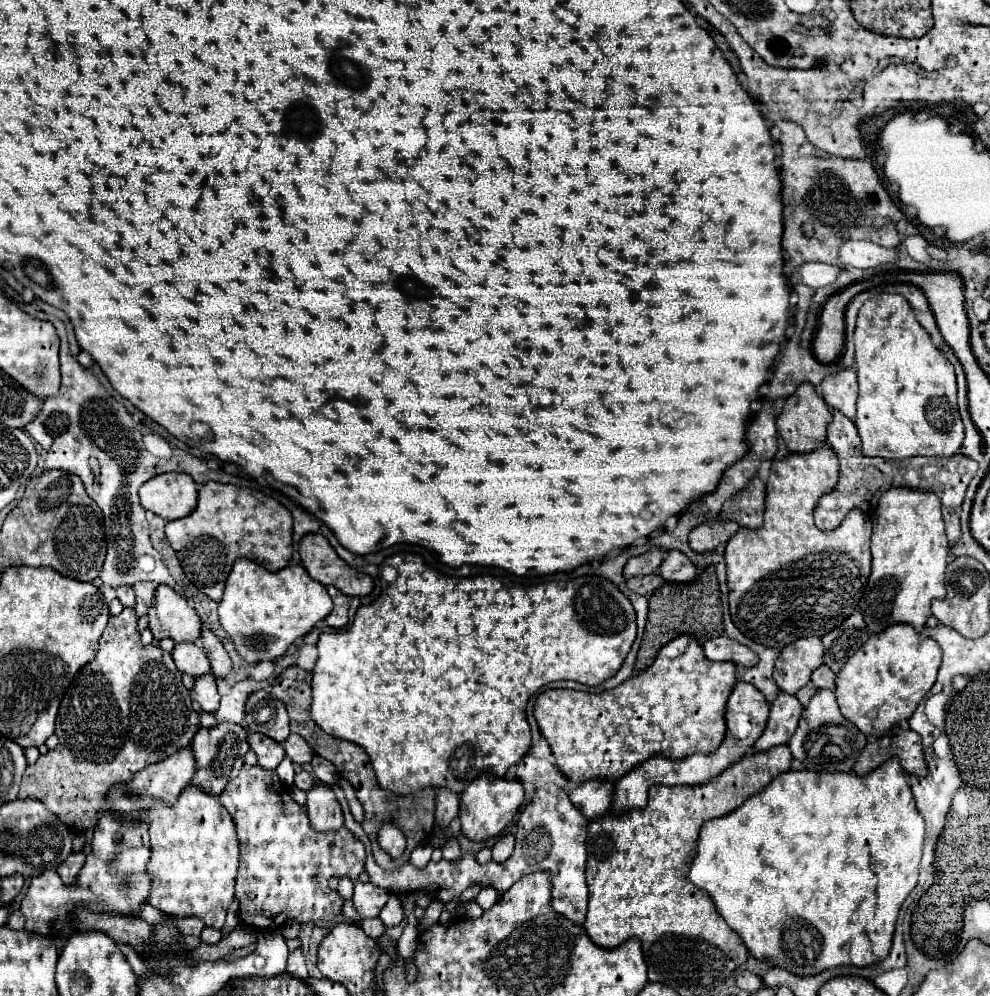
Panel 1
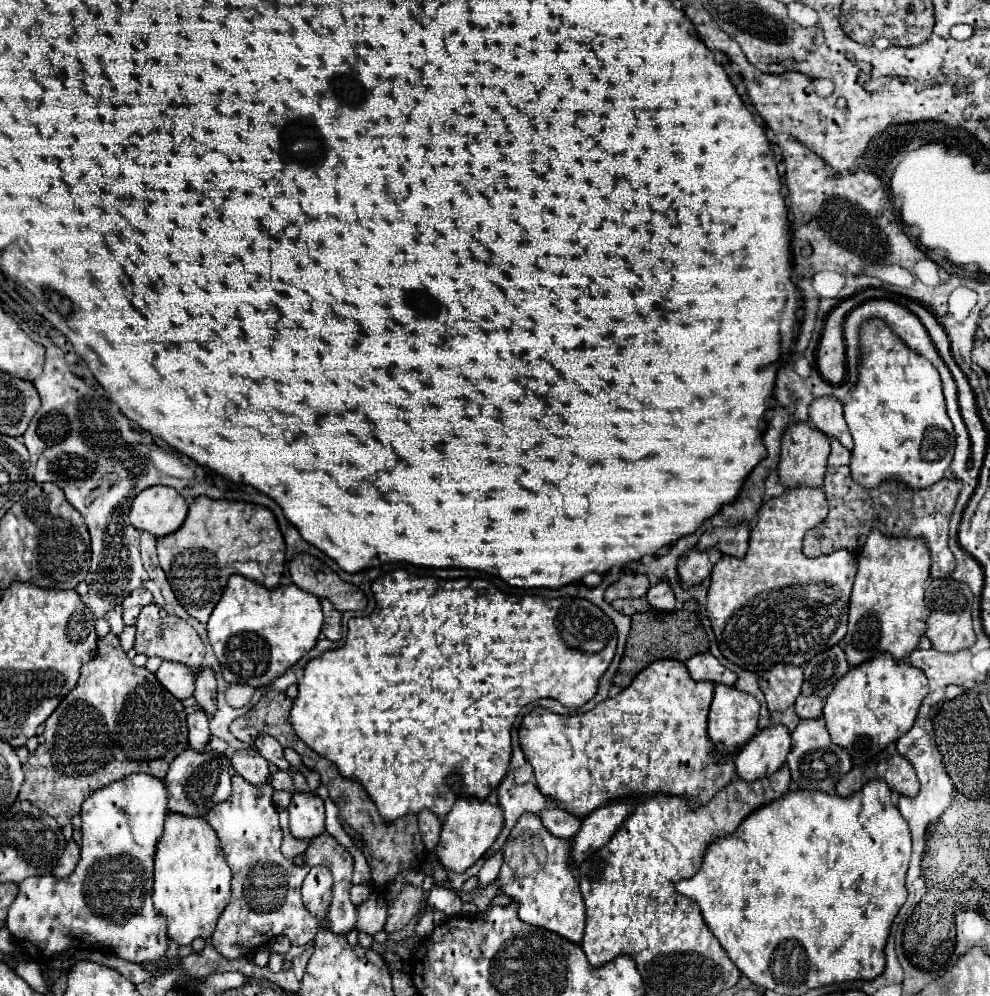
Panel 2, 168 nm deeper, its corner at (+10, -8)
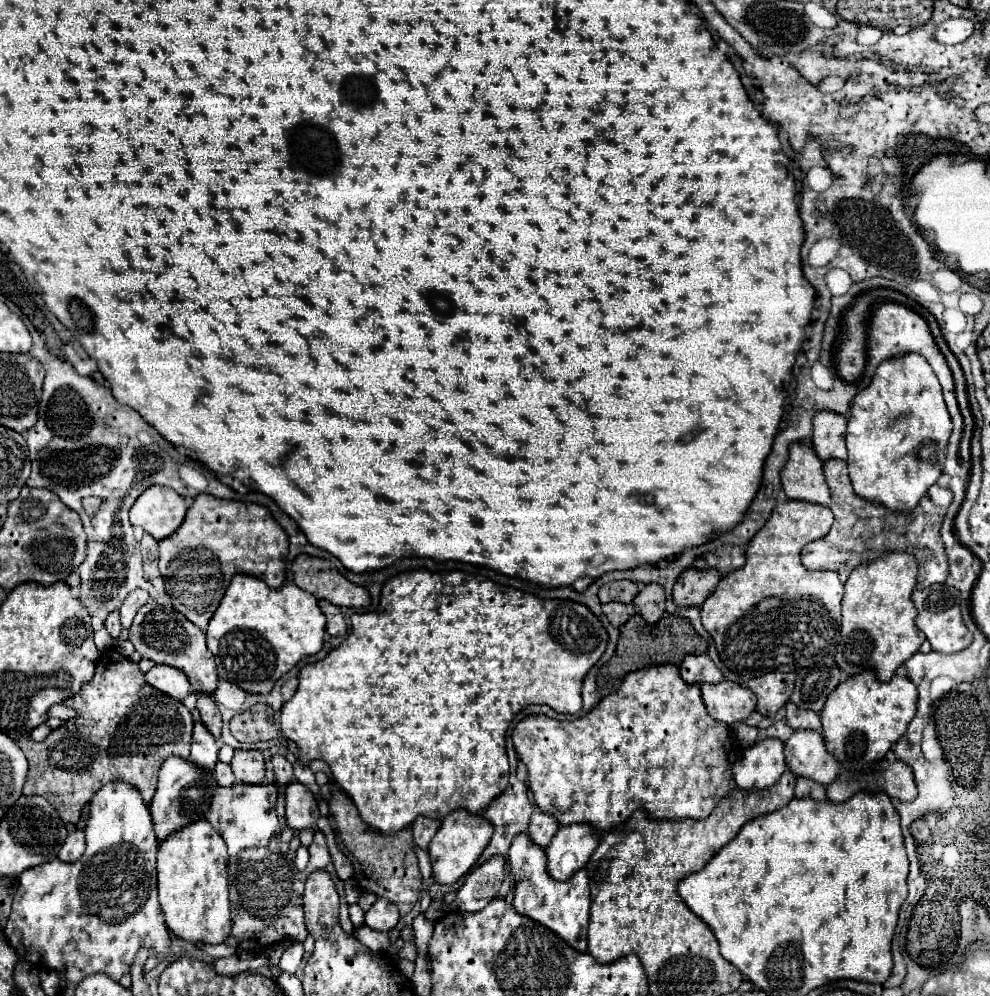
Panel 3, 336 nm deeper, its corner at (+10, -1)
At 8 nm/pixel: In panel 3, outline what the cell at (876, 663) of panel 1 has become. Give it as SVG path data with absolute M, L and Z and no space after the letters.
M862 672L840 682L828 696L820 714L828 752L850 772L858 772L864 766L882 760L892 744L904 736L906 726L916 714L916 700L916 686L904 676L894 676L888 684L882 684L874 674Z

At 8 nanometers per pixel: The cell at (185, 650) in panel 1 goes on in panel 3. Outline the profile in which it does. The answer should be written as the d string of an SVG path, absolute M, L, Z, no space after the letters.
M156 664L150 672L146 672L146 684L178 702L190 694L188 678L182 672L176 672L176 668L168 668L164 664Z

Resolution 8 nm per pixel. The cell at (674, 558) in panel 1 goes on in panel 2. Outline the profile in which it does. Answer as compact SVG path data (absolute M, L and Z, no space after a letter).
M660 579L656 585L652 585L646 593L646 599L658 611L672 611L676 605L676 597L672 593L672 585L668 583L668 579Z

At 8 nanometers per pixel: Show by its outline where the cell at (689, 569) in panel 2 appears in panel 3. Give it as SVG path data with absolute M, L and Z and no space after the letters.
M690 568L680 574L680 580L674 584L672 600L676 606L696 606L700 608L704 600L714 592L720 582L716 570L696 570Z

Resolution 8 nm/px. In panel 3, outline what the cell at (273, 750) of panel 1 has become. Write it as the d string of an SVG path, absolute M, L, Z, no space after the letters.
M238 750L230 762L236 782L264 784L264 758L260 750Z

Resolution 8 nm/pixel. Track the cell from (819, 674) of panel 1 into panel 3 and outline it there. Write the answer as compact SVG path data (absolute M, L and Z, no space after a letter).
M792 702L786 704L786 724L798 732L798 730L814 730L814 732L822 732L822 724L820 724L820 716L816 712L808 712L802 708L796 708Z

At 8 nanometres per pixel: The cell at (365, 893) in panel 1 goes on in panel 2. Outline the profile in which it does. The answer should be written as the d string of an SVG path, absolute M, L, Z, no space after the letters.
M372 895L370 899L366 899L364 903L360 903L356 907L356 929L374 935L376 931L384 929L386 923L386 905L384 905L384 897L382 895Z

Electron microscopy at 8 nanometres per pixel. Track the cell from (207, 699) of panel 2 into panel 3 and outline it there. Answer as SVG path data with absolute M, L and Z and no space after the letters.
M198 696L198 706L200 710L200 722L208 728L208 732L214 738L220 738L220 728L222 728L222 718L218 712L218 706L212 696Z

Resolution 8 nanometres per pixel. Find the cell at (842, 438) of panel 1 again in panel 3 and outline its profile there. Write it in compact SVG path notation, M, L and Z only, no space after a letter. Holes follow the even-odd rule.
M828 460L828 464L824 464L824 474L832 494L830 510L834 512L834 526L824 540L812 542L808 544L808 548L804 548L802 564L806 570L832 570L840 576L842 582L846 582L856 566L874 562L884 552L908 552L918 562L918 578L916 578L918 588L942 584L948 578L948 560L944 556L944 546L940 540L940 524L944 520L944 512L952 502L952 492L948 492L948 488L934 484L926 492L926 496L918 502L916 510L888 512L886 508L860 500L852 492L846 462ZM848 562L850 562L850 570L846 570Z

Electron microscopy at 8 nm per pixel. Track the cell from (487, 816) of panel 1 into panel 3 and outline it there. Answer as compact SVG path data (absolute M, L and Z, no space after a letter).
M464 810L452 812L440 826L440 830L434 834L428 854L432 862L432 878L438 884L454 884L460 876L464 876L480 858L484 852L484 844L488 844L492 836L492 828L488 828L488 820L480 816L472 816Z

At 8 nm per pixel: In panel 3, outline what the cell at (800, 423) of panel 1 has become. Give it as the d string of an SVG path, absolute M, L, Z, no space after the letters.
M790 446L790 458L782 468L782 490L790 500L804 500L822 506L830 504L822 462L812 446Z

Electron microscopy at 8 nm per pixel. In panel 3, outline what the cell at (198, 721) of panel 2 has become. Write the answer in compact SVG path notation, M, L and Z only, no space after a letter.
M196 722L194 736L192 736L190 762L206 772L214 772L218 762L218 750L220 750L220 742L214 740L214 736L200 722Z

